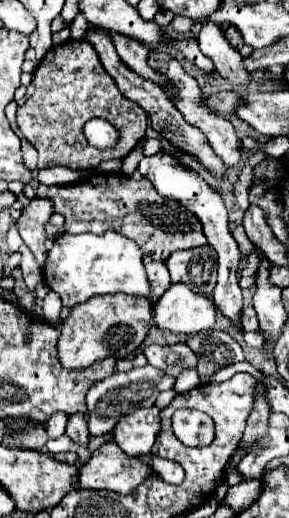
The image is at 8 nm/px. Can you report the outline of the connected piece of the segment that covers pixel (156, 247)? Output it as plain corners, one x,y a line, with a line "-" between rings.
93,174
73,184
61,186
45,186
37,188
39,198
51,198
53,212
65,216
65,230
71,234
93,232
103,234
105,230
121,232
123,236
135,240
145,254
145,262
149,260
167,260
175,250
187,250
195,246
205,246
207,236
195,214
183,208
175,200
167,200
155,192
153,184
143,176
141,180
133,180
125,174

